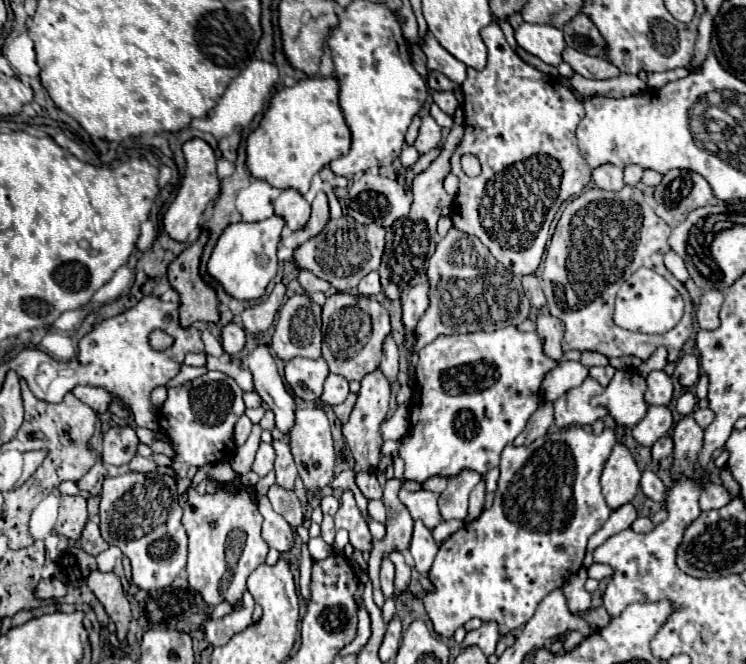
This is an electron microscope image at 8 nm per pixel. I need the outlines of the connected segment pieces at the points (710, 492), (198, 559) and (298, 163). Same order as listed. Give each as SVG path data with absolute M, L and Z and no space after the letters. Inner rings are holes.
M706 483L700 495L700 509L702 511L710 511L710 509L720 509L724 505L728 505L730 495L722 485L714 485L714 483Z
M220 485L216 493L198 495L194 489L188 489L188 501L184 505L182 517L184 529L188 533L190 549L188 549L188 583L196 589L208 605L218 605L228 601L232 605L242 601L242 593L246 591L248 575L264 563L268 555L268 545L260 535L262 515L258 511L256 499L240 485ZM228 575L222 589L222 577Z
M334 77L328 79L302 79L300 83L280 89L272 95L270 107L264 113L260 127L246 141L246 157L250 147L250 159L246 159L246 167L252 177L266 181L276 189L296 189L298 193L306 193L312 177L326 167L332 159L338 159L350 151L350 129L344 121L342 109L338 105L338 81Z

